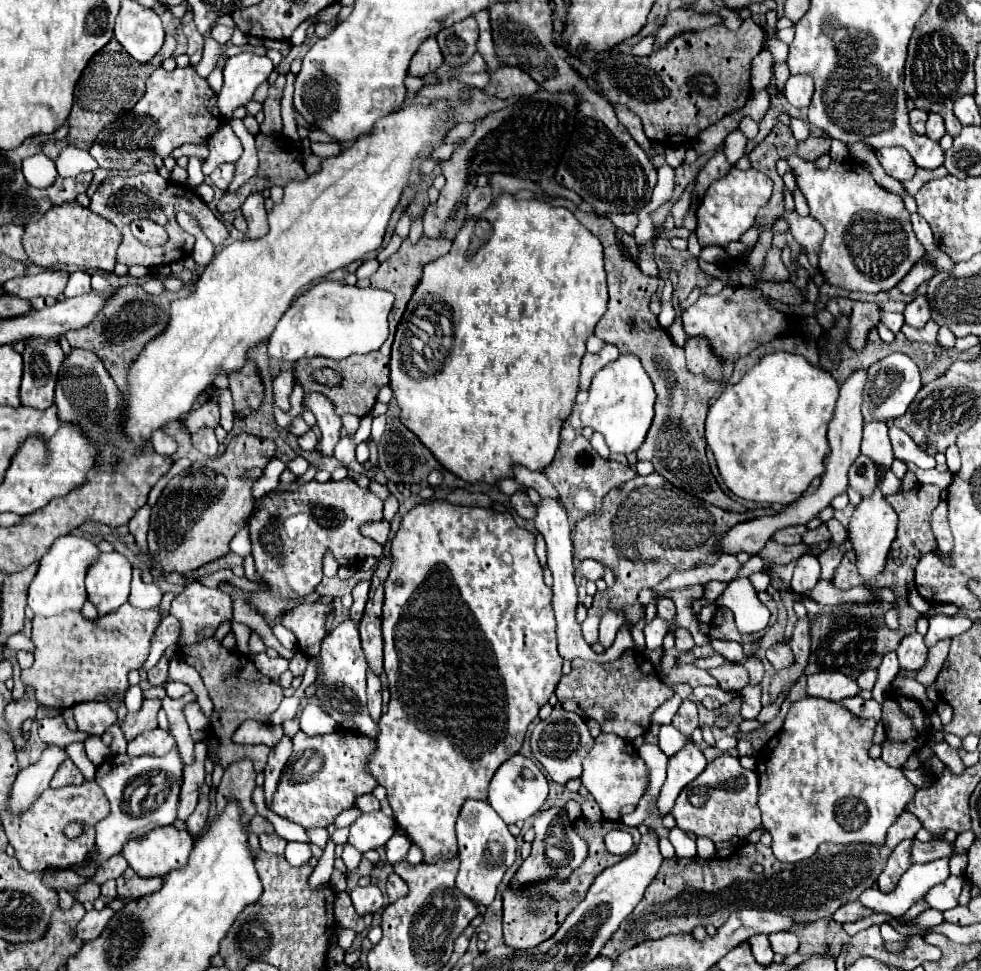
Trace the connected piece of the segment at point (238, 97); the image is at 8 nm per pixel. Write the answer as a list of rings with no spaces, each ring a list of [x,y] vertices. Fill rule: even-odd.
[[[242,52],[228,58],[224,66],[224,86],[218,94],[220,112],[226,118],[232,118],[232,112],[252,100],[256,88],[268,80],[272,70],[270,58],[254,52]]]

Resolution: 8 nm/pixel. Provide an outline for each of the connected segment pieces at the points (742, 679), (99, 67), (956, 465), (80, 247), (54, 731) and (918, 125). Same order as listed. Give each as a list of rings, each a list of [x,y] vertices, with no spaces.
[[[735,663],[725,664],[722,668],[712,668],[708,672],[718,680],[718,686],[728,692],[734,692],[734,690],[738,692],[750,682],[744,666]]]
[[[168,34],[162,50],[156,54],[158,62],[146,62],[140,64],[136,62],[122,46],[118,40],[110,40],[86,66],[82,78],[76,84],[74,90],[74,108],[68,118],[68,136],[62,142],[46,142],[44,144],[44,154],[50,160],[56,160],[60,154],[60,146],[76,146],[82,150],[90,150],[92,144],[96,142],[96,136],[110,124],[114,122],[122,112],[130,110],[142,96],[144,96],[144,82],[146,78],[162,66],[166,58],[170,58],[176,50],[176,40]]]
[[[950,446],[946,450],[946,458],[948,458],[948,468],[952,474],[956,474],[960,470],[960,454],[958,454],[958,448],[956,446]]]
[[[70,202],[64,206],[54,206],[48,216],[40,222],[32,222],[24,228],[22,246],[28,258],[38,266],[52,266],[56,262],[62,264],[78,264],[86,270],[106,270],[112,272],[116,266],[116,250],[122,242],[122,234],[118,228],[106,218],[94,214],[90,208],[82,208],[78,202]]]
[[[62,716],[40,720],[38,732],[40,732],[40,738],[46,744],[56,744],[56,746],[62,746],[62,748],[66,748],[70,742],[78,742],[78,740],[84,742],[88,738],[88,734],[78,734],[78,732],[68,730]]]
[[[914,108],[914,110],[910,112],[910,126],[912,126],[912,128],[918,132],[918,134],[926,134],[926,130],[924,130],[926,116],[928,116],[928,112],[918,110],[918,108]]]

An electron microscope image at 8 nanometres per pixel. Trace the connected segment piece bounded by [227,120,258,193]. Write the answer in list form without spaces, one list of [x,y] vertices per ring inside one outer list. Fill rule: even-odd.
[[[234,120],[234,134],[238,134],[244,152],[240,156],[240,160],[236,162],[236,174],[234,180],[227,188],[227,192],[236,192],[242,184],[246,184],[258,170],[258,156],[256,156],[256,146],[254,146],[254,136],[246,130],[246,126],[242,124],[242,120]]]

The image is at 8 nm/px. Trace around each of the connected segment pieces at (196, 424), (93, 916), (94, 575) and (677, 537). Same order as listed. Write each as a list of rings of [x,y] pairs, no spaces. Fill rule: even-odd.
[[[206,402],[200,410],[196,410],[190,418],[188,418],[188,430],[190,434],[194,434],[196,430],[200,430],[202,426],[212,426],[216,428],[220,422],[220,412],[218,412],[218,404],[216,402]]]
[[[108,906],[102,912],[96,912],[96,910],[86,912],[86,916],[82,918],[82,922],[76,928],[76,936],[82,938],[84,942],[90,942],[90,940],[98,938],[100,932],[108,926],[112,916],[114,916],[114,910],[108,908]]]
[[[120,552],[100,554],[100,560],[94,566],[90,566],[90,570],[86,574],[86,594],[88,594],[88,600],[96,606],[98,616],[106,616],[114,610],[118,610],[120,604],[124,604],[128,600],[130,580],[132,580],[132,564],[128,562],[128,558],[124,554],[120,554]]]
[[[652,472],[648,476],[636,476],[620,488],[612,488],[604,500],[602,508],[588,514],[574,526],[574,558],[592,558],[616,574],[614,588],[598,592],[588,616],[582,622],[584,640],[592,646],[598,642],[598,622],[608,608],[622,608],[628,614],[628,624],[638,622],[644,614],[644,606],[638,602],[638,592],[642,588],[652,588],[664,580],[674,570],[690,570],[702,564],[712,564],[718,560],[716,542],[732,526],[776,514],[774,508],[746,510],[744,514],[734,514],[720,510],[684,490],[674,488],[670,482]]]

